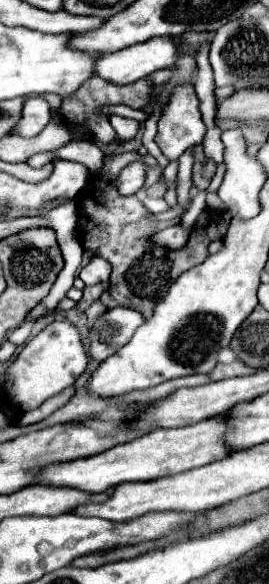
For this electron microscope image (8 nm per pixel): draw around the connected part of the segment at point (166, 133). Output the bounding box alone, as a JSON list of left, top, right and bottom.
[156,84,206,160]

